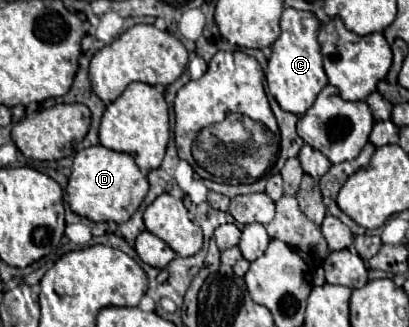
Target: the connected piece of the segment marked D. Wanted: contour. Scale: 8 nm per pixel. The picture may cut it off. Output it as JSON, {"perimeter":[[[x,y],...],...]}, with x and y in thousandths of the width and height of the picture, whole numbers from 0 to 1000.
{"perimeter":[[[247,440],[203,453],[183,471],[178,520],[164,563],[164,618],[174,642],[227,679],[306,679],[345,630],[364,581],[359,544],[340,526],[325,483],[306,465],[267,459]]]}

